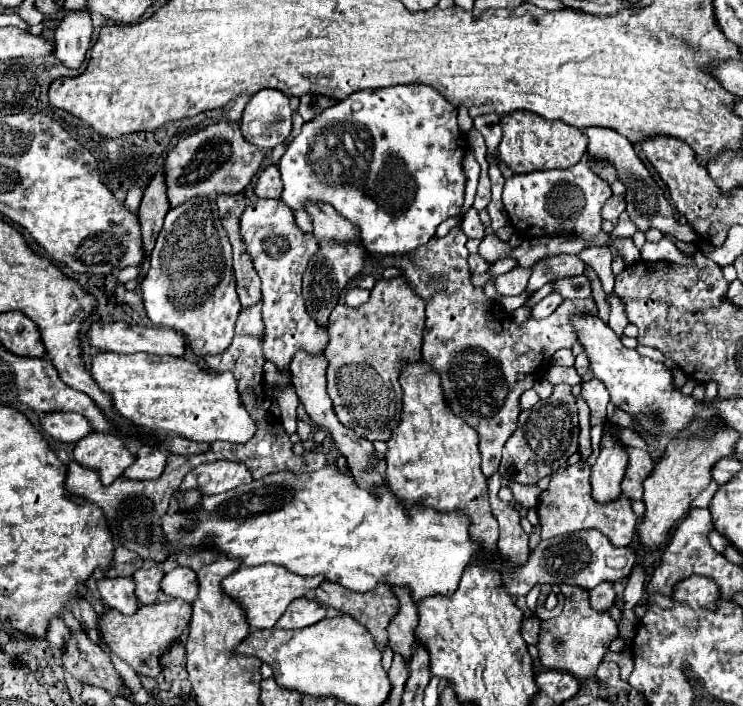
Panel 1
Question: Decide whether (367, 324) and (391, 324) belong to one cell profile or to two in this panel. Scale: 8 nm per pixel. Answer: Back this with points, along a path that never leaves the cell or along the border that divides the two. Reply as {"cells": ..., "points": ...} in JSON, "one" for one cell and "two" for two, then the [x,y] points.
{"cells":"one","points":[[379,327]]}

